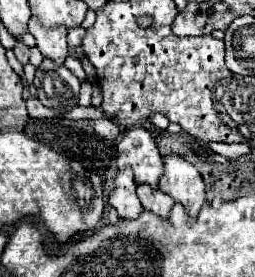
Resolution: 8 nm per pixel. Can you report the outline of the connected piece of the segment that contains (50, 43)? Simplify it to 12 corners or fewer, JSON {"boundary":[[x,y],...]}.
{"boundary":[[37,16],[29,20],[43,56],[63,64],[67,56],[67,28],[41,28]]}

